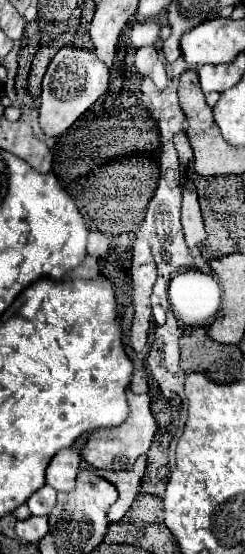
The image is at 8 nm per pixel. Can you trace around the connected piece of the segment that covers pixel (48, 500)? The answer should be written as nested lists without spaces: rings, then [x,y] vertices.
[[[45,485],[29,497],[27,505],[33,515],[49,515],[51,509],[55,507],[55,497],[57,497],[57,491],[51,485]]]

